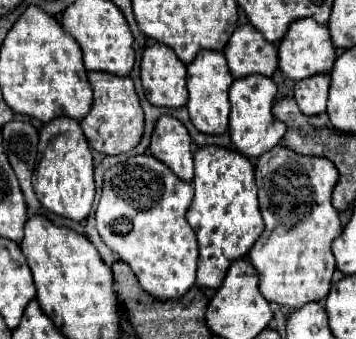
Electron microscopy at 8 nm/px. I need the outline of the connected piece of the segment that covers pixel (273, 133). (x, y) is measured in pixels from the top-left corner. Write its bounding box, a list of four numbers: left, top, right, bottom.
[229,75,285,157]

